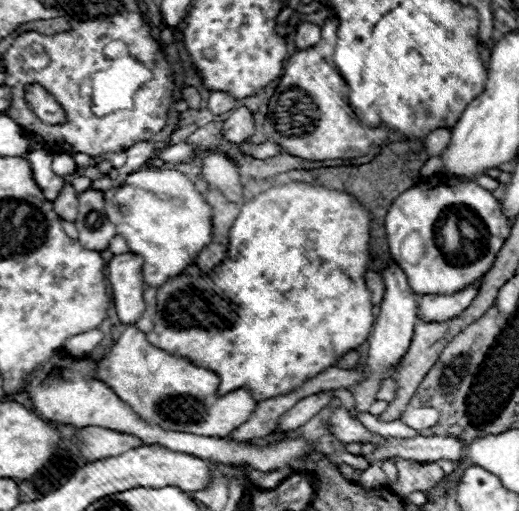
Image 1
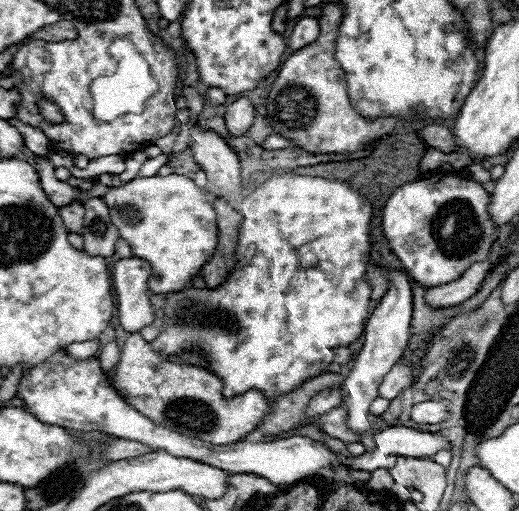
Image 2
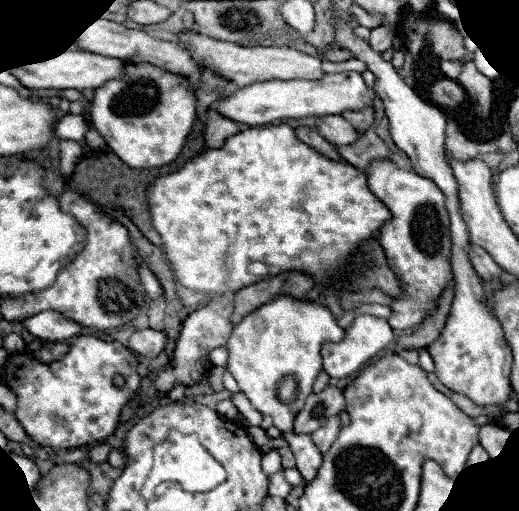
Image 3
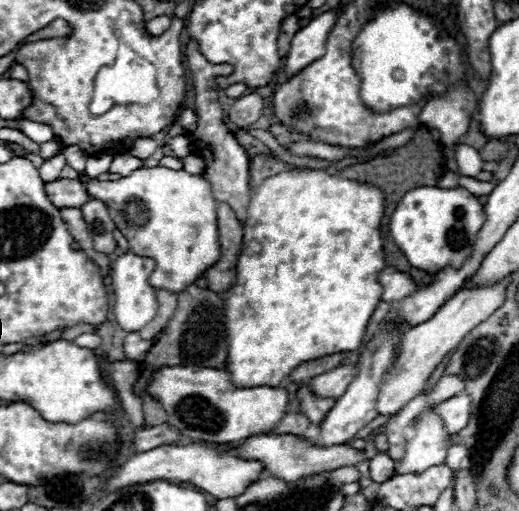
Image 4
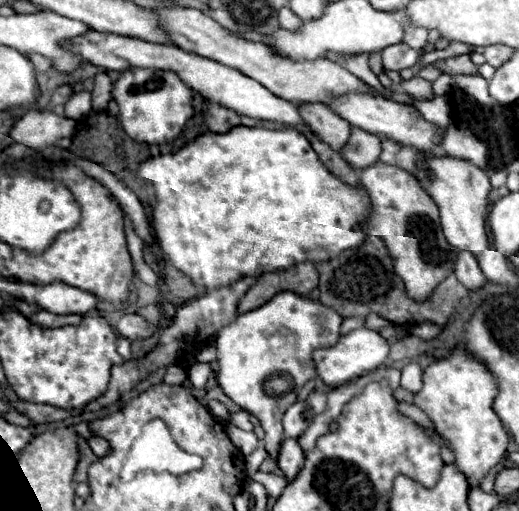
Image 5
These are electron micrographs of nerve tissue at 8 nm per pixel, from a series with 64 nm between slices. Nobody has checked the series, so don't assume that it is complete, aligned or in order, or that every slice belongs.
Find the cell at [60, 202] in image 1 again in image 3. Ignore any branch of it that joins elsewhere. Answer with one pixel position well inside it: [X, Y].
[324, 437]

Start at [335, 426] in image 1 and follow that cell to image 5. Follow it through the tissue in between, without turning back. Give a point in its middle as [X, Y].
[362, 151]

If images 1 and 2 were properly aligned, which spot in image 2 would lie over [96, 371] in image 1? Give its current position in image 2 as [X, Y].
[99, 376]

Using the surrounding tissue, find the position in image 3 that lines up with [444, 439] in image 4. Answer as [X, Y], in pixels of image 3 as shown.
[320, 2]

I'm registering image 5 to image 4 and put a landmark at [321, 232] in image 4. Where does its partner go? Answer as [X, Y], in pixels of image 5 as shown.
[220, 210]

